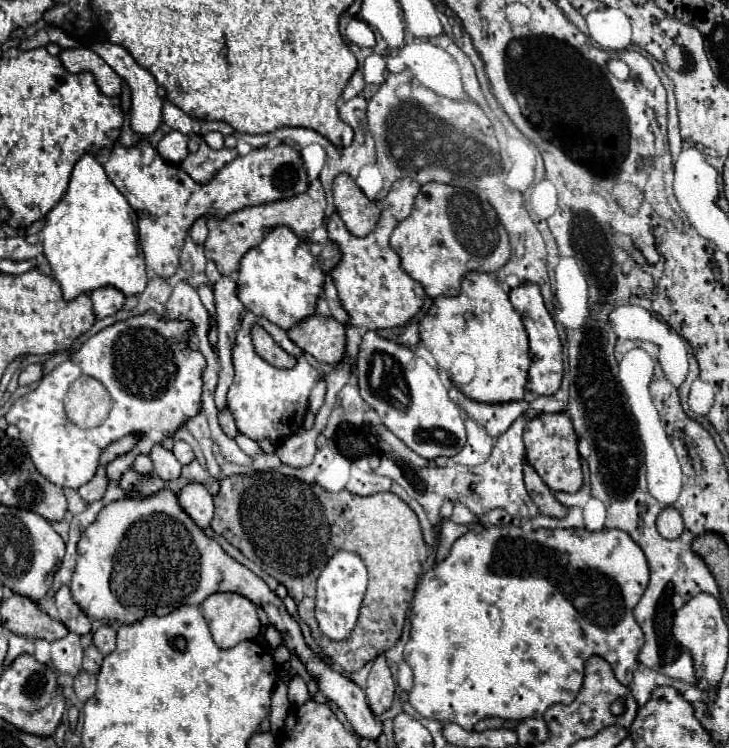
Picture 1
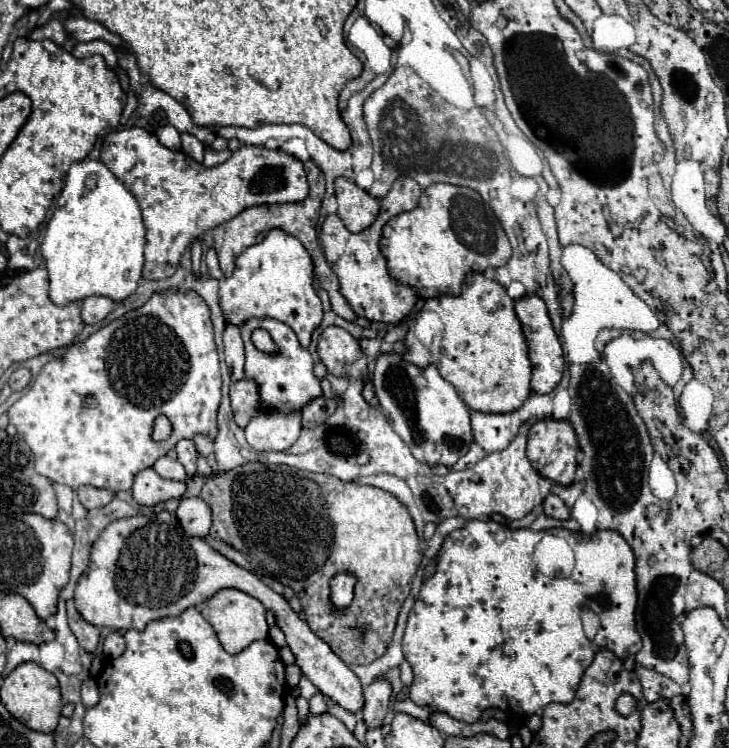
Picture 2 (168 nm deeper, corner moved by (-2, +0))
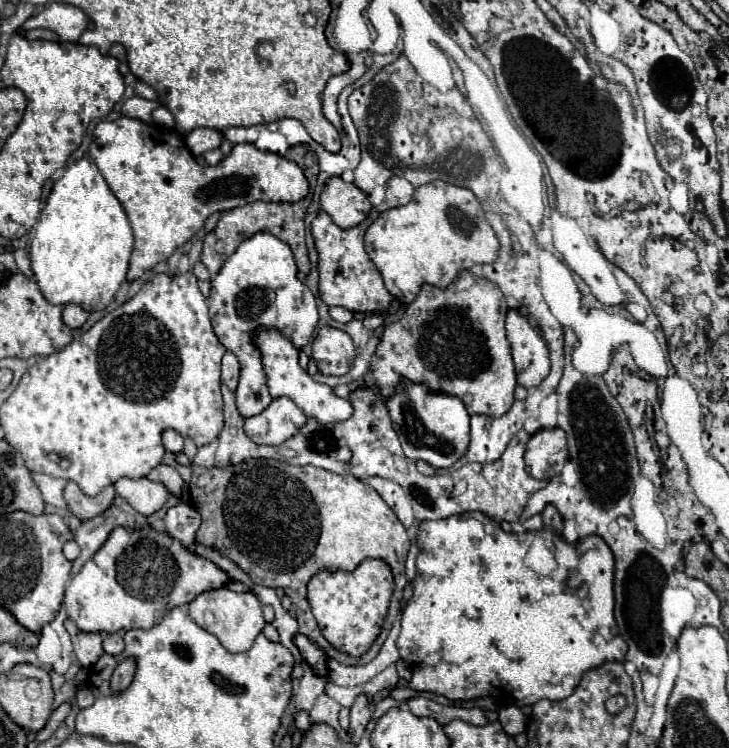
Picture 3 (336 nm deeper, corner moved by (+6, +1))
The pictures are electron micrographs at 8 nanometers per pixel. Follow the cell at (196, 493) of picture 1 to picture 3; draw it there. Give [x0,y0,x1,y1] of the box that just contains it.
[165,502,201,548]

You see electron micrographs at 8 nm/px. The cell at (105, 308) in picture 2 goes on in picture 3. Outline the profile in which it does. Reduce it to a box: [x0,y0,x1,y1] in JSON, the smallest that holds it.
[63,304,89,328]

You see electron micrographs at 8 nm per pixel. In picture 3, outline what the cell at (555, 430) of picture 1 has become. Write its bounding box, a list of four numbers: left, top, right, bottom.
[525,428,567,480]

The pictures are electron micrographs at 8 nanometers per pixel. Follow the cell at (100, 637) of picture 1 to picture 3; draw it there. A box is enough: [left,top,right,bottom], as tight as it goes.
[103,634,125,656]

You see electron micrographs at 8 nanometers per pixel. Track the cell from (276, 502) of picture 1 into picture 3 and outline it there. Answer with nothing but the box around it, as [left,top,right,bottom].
[189,458,411,666]

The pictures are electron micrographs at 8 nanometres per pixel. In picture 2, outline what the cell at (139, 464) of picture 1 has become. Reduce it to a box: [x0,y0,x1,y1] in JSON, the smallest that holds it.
[131,467,187,507]

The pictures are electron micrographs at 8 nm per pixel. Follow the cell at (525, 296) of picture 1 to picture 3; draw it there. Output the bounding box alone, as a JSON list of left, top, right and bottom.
[507,310,551,388]

